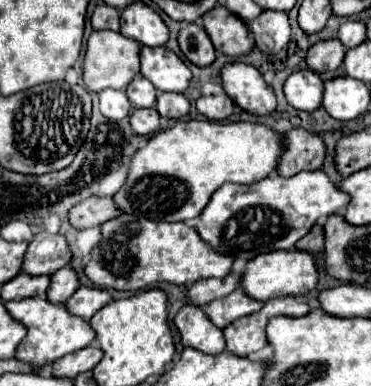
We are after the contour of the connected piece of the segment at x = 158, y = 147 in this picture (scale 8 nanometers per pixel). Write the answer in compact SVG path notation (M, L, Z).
M180 120L164 132L154 134L144 148L130 160L130 174L124 186L114 194L114 202L122 212L144 216L150 220L182 222L200 216L212 192L226 182L252 184L270 174L276 174L276 164L284 154L284 136L266 124L258 122L210 122L210 120Z

